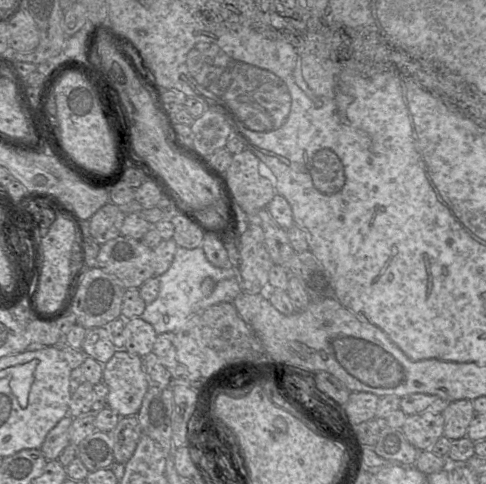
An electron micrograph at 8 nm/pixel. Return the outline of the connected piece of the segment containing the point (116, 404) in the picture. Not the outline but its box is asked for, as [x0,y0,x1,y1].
[102,349,150,417]

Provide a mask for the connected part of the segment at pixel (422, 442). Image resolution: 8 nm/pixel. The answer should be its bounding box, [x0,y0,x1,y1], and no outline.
[401,412,443,450]

